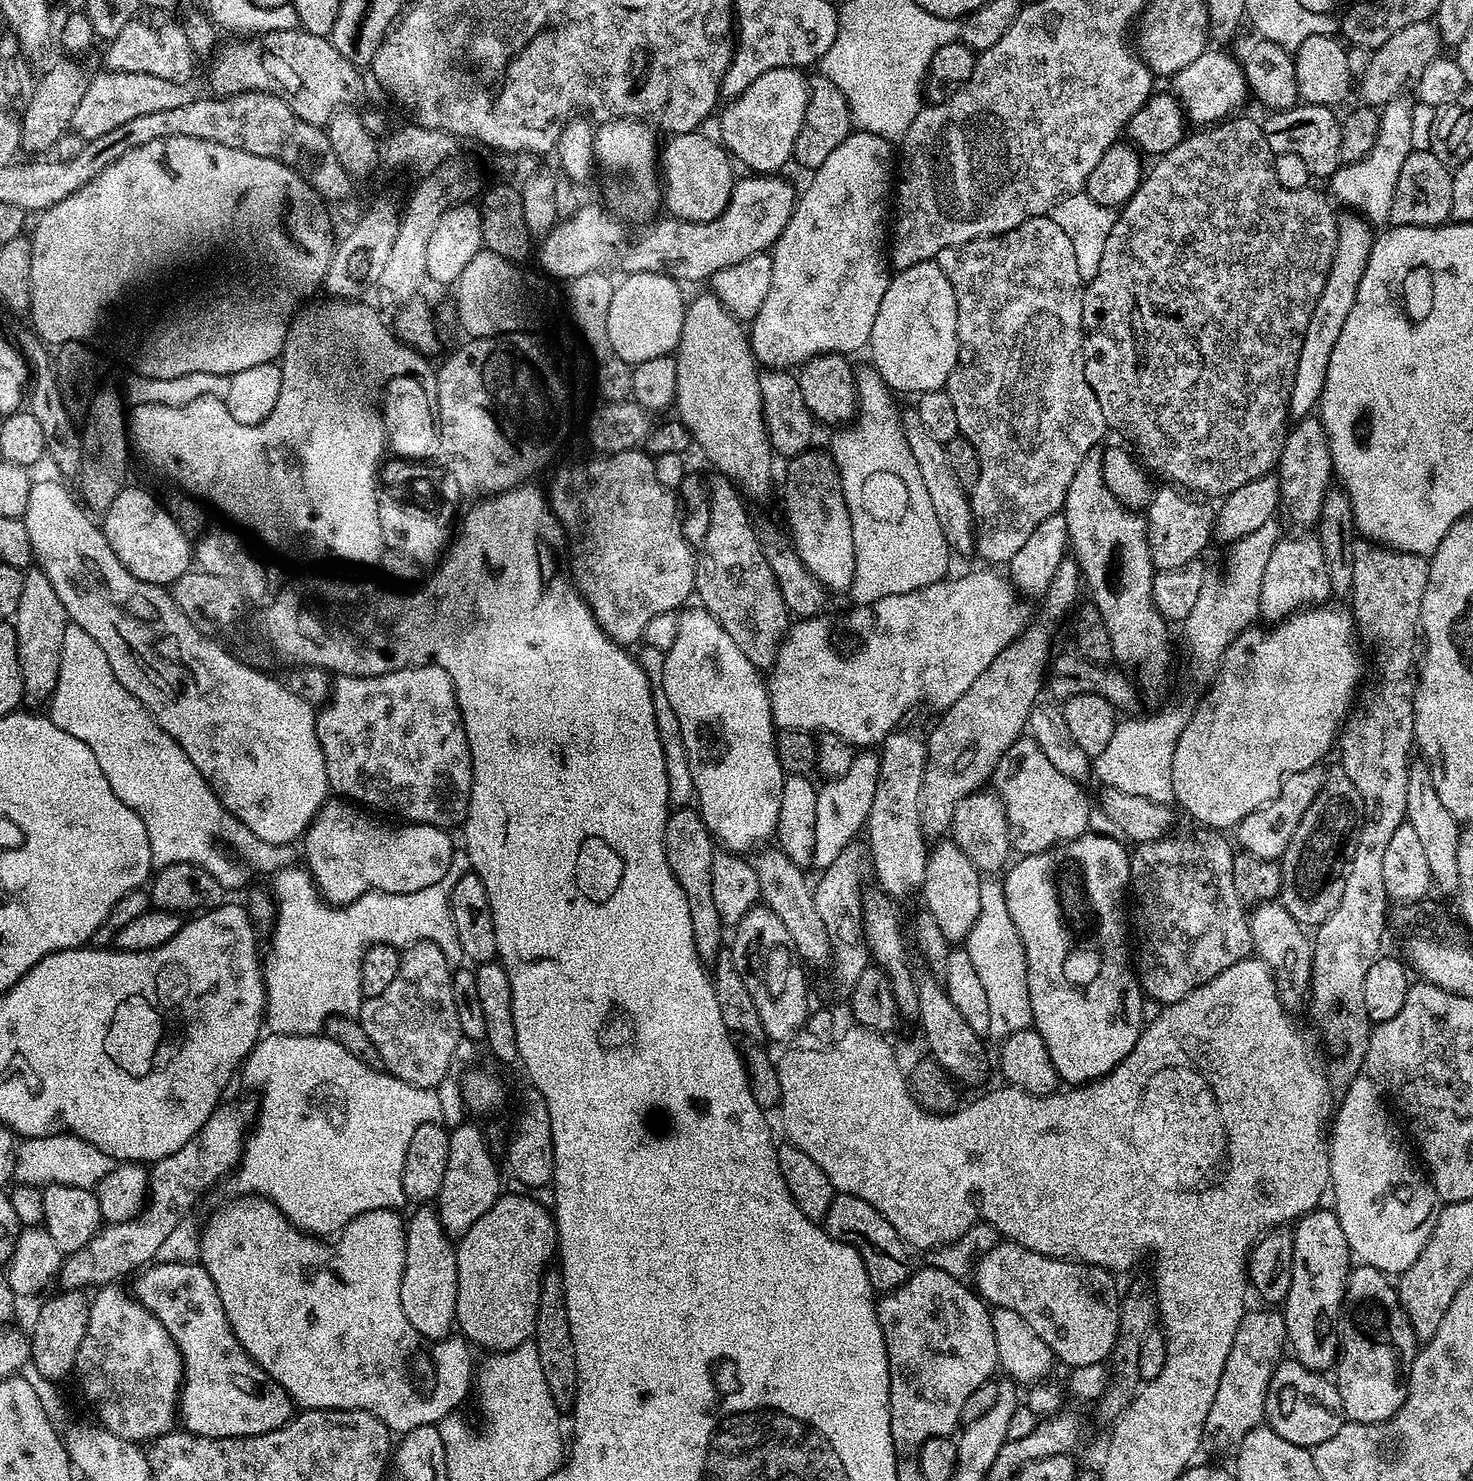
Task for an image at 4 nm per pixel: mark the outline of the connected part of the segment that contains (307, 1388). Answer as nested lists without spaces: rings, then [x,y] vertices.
[[[236,1198],[233,1204],[220,1208],[200,1228],[199,1263],[203,1264],[206,1274],[216,1287],[218,1298],[222,1302],[222,1310],[238,1338],[238,1342],[246,1350],[248,1357],[262,1369],[274,1382],[286,1390],[293,1405],[300,1410],[362,1410],[374,1414],[384,1423],[389,1433],[403,1434],[418,1426],[427,1424],[439,1425],[441,1420],[453,1415],[456,1407],[463,1402],[474,1388],[474,1364],[468,1353],[469,1341],[463,1338],[445,1338],[431,1342],[424,1339],[410,1326],[406,1314],[402,1314],[402,1270],[406,1266],[406,1223],[399,1211],[391,1208],[370,1210],[358,1218],[354,1218],[329,1242],[324,1238],[309,1236],[299,1231],[287,1220],[275,1204],[263,1198]]]

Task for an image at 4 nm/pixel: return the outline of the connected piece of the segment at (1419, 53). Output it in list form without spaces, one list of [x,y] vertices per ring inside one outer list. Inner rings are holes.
[[[1432,20],[1414,22],[1414,26],[1405,26],[1398,30],[1390,42],[1383,44],[1381,48],[1375,49],[1368,57],[1366,70],[1358,77],[1358,92],[1365,105],[1383,106],[1391,100],[1397,99],[1401,94],[1415,85],[1416,80],[1430,62],[1441,55],[1442,41],[1440,31],[1436,29]]]

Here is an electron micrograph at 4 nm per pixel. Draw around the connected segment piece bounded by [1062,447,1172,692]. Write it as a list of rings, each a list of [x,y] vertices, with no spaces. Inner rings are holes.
[[[1092,448],[1090,454],[1082,458],[1082,466],[1078,466],[1078,471],[1074,474],[1074,482],[1070,482],[1066,490],[1062,514],[1066,518],[1068,543],[1071,553],[1080,566],[1083,583],[1087,591],[1088,588],[1092,591],[1091,603],[1098,610],[1110,634],[1113,661],[1125,669],[1132,668],[1131,675],[1143,691],[1145,688],[1148,692],[1160,692],[1168,680],[1168,662],[1172,656],[1172,644],[1168,641],[1169,621],[1165,620],[1156,609],[1152,597],[1154,569],[1148,545],[1148,526],[1145,517],[1139,511],[1123,504],[1110,490],[1110,486],[1106,486],[1106,478],[1102,474],[1103,461],[1101,449]]]

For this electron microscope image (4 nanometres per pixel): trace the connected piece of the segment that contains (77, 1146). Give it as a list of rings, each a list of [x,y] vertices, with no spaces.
[[[34,1136],[25,1139],[16,1153],[15,1179],[22,1184],[47,1186],[78,1186],[95,1189],[101,1176],[110,1174],[114,1167],[112,1157],[107,1156],[98,1146],[77,1136]]]

